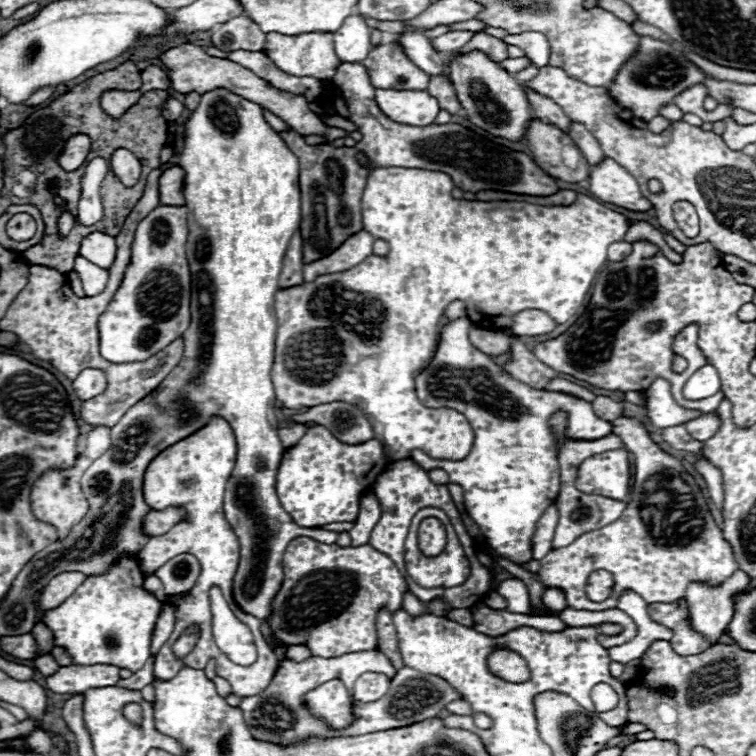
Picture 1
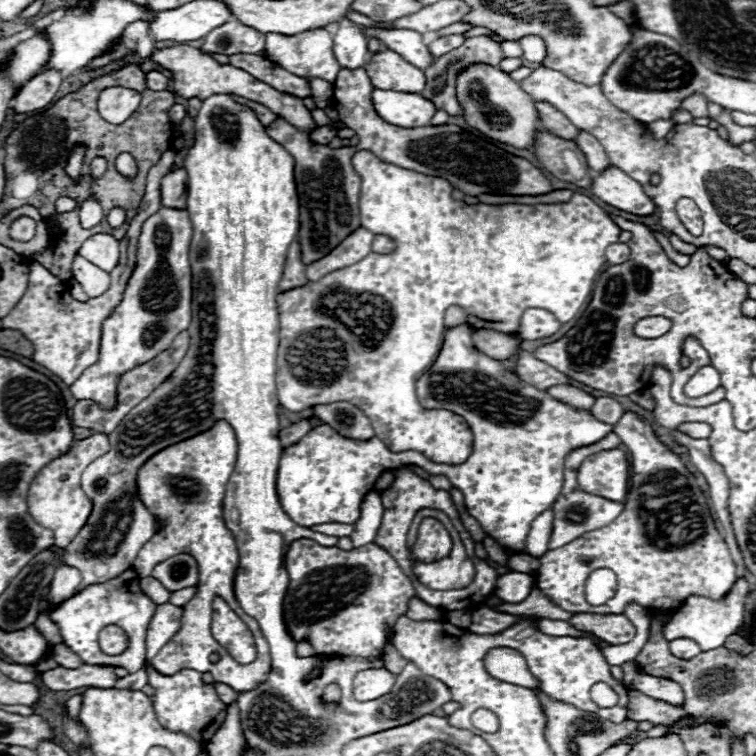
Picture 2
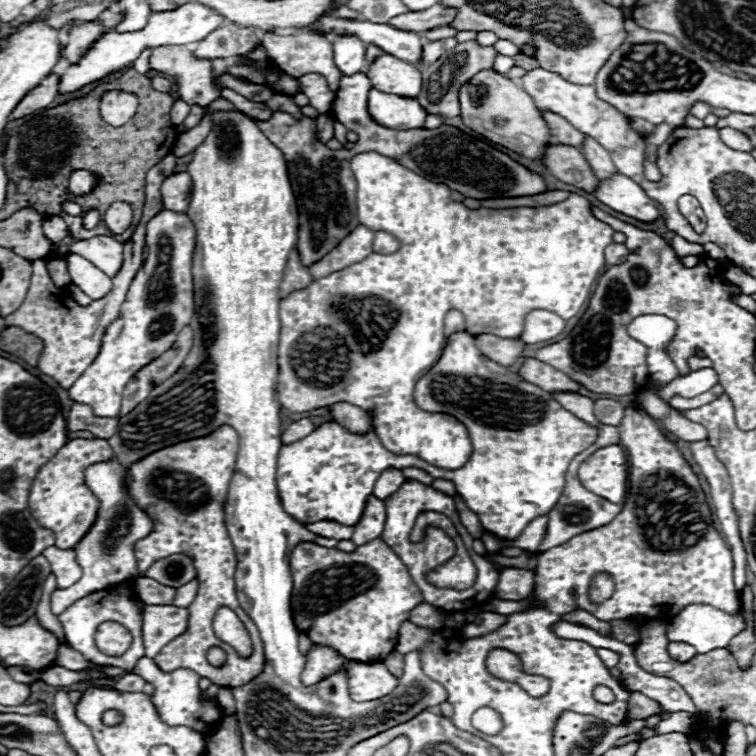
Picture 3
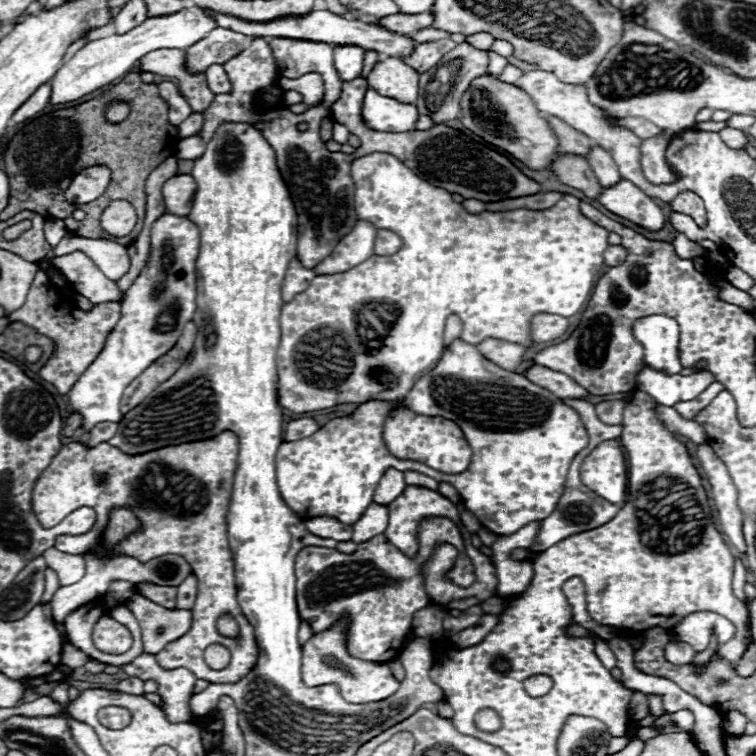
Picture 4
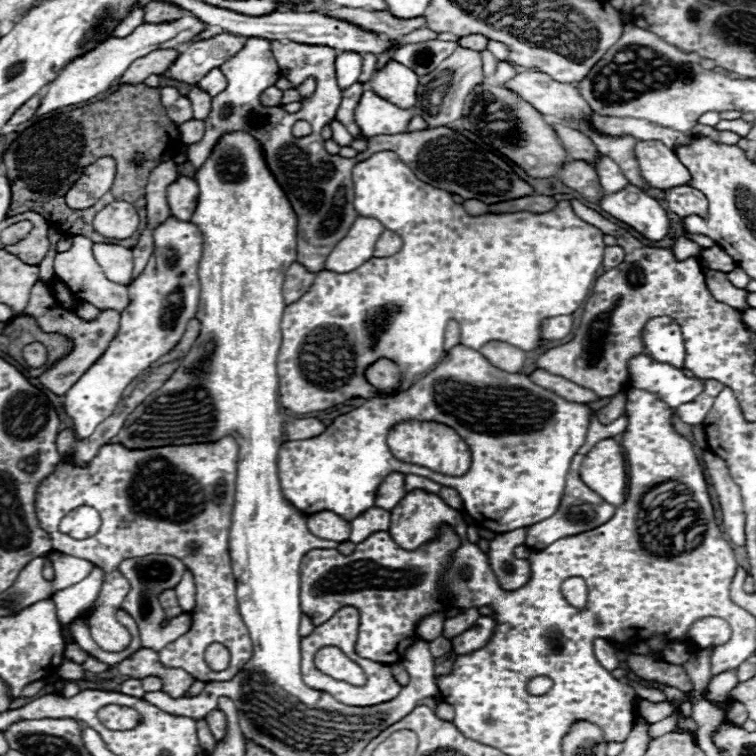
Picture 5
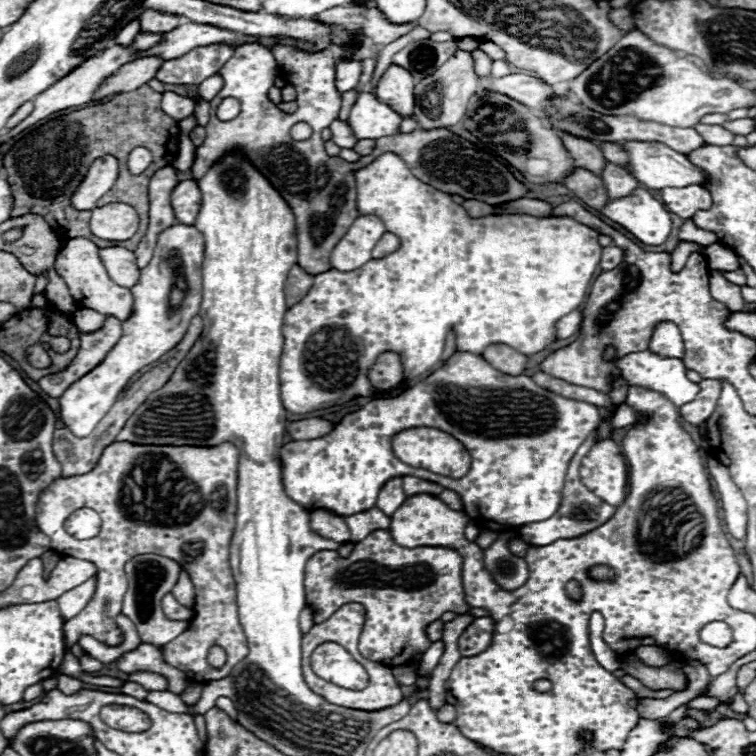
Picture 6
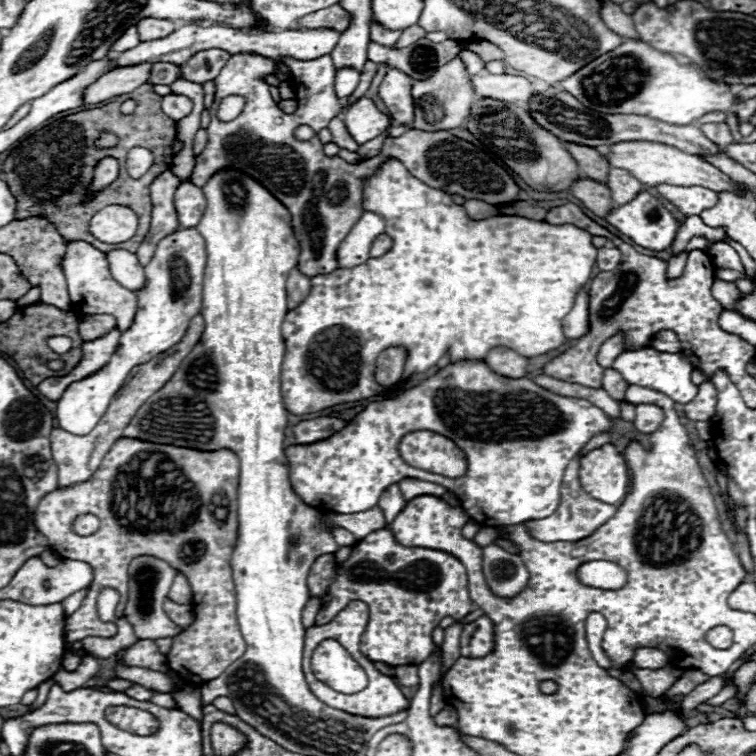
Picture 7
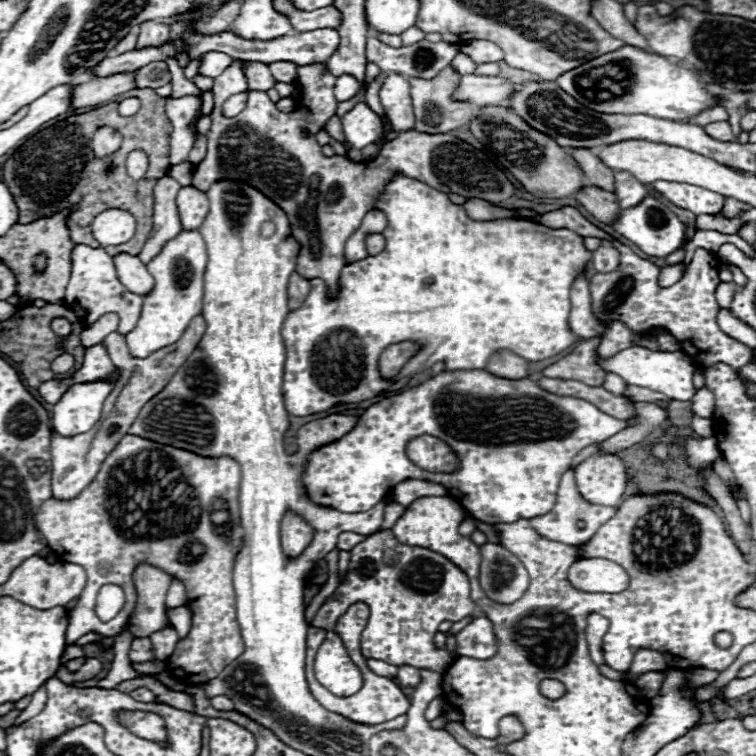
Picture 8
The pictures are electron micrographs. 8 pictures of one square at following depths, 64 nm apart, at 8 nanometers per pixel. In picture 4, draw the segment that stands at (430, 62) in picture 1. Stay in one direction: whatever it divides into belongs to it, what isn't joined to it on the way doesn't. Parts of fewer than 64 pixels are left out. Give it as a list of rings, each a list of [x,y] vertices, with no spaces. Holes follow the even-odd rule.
[[[318,10],[312,12],[304,18],[284,18],[284,20],[276,20],[276,22],[268,22],[268,24],[256,24],[256,22],[244,22],[238,18],[230,18],[224,14],[214,14],[216,22],[220,28],[230,28],[248,36],[262,36],[262,38],[304,38],[304,40],[314,40],[314,42],[328,42],[328,44],[356,44],[362,46],[364,50],[376,50],[380,54],[386,56],[396,56],[396,58],[404,58],[410,56],[414,52],[416,42],[410,36],[396,36],[396,32],[384,32],[384,28],[376,28],[376,24],[368,24],[364,20],[348,20],[344,16],[336,16],[328,10]]]

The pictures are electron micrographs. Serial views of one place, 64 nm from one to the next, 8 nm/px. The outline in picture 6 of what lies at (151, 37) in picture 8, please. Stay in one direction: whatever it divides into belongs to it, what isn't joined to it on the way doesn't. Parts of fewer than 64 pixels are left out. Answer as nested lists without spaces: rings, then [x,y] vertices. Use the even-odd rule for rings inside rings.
[[[144,10],[140,16],[140,30],[144,32],[170,32],[184,22],[182,16],[164,14],[158,10]]]

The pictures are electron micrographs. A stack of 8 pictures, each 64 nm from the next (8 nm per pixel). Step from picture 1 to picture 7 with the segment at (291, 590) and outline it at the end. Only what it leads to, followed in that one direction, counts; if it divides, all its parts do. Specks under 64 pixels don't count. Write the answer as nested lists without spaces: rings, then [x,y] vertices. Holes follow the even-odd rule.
[[[388,528],[376,530],[376,532],[368,534],[366,538],[362,538],[360,542],[356,542],[352,548],[352,556],[346,562],[342,562],[342,568],[336,572],[334,582],[330,582],[332,562],[338,562],[338,560],[334,560],[334,554],[324,554],[324,556],[318,556],[310,568],[310,576],[308,576],[310,596],[320,596],[320,600],[322,600],[322,606],[316,614],[316,624],[330,622],[332,616],[336,616],[340,612],[340,608],[344,608],[352,600],[366,602],[370,608],[370,618],[368,618],[366,630],[362,634],[360,652],[372,662],[384,662],[390,666],[406,666],[406,664],[418,666],[436,648],[436,644],[432,642],[434,626],[438,626],[444,616],[462,620],[466,614],[470,614],[476,608],[468,596],[466,568],[464,568],[464,564],[460,564],[460,560],[456,560],[452,554],[440,552],[440,550],[402,546],[394,540],[394,536]]]

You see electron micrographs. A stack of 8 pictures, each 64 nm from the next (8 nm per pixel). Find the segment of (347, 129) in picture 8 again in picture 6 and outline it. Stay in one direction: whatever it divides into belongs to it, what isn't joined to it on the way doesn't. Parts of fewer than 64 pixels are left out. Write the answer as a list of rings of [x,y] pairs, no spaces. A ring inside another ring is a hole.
[[[362,92],[352,106],[348,124],[358,140],[382,138],[398,132],[404,118],[370,92]]]

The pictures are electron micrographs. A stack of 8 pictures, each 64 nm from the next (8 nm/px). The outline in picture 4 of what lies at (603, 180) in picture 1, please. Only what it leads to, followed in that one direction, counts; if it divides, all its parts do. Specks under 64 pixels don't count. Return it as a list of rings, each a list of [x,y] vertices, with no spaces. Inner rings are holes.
[[[620,180],[620,184],[612,188],[602,188],[598,202],[606,206],[610,212],[626,220],[632,220],[634,224],[652,232],[660,230],[666,222],[662,208],[628,180]]]

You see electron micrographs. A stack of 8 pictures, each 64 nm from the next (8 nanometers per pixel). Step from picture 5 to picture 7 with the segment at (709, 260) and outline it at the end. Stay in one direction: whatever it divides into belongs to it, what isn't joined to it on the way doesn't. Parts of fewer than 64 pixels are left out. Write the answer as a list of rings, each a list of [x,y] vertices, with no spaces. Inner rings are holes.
[[[716,242],[716,244],[710,246],[706,252],[712,254],[712,262],[716,268],[724,267],[744,272],[742,262],[740,262],[740,258],[738,258],[738,252],[736,252],[732,246],[728,246],[726,242]]]

